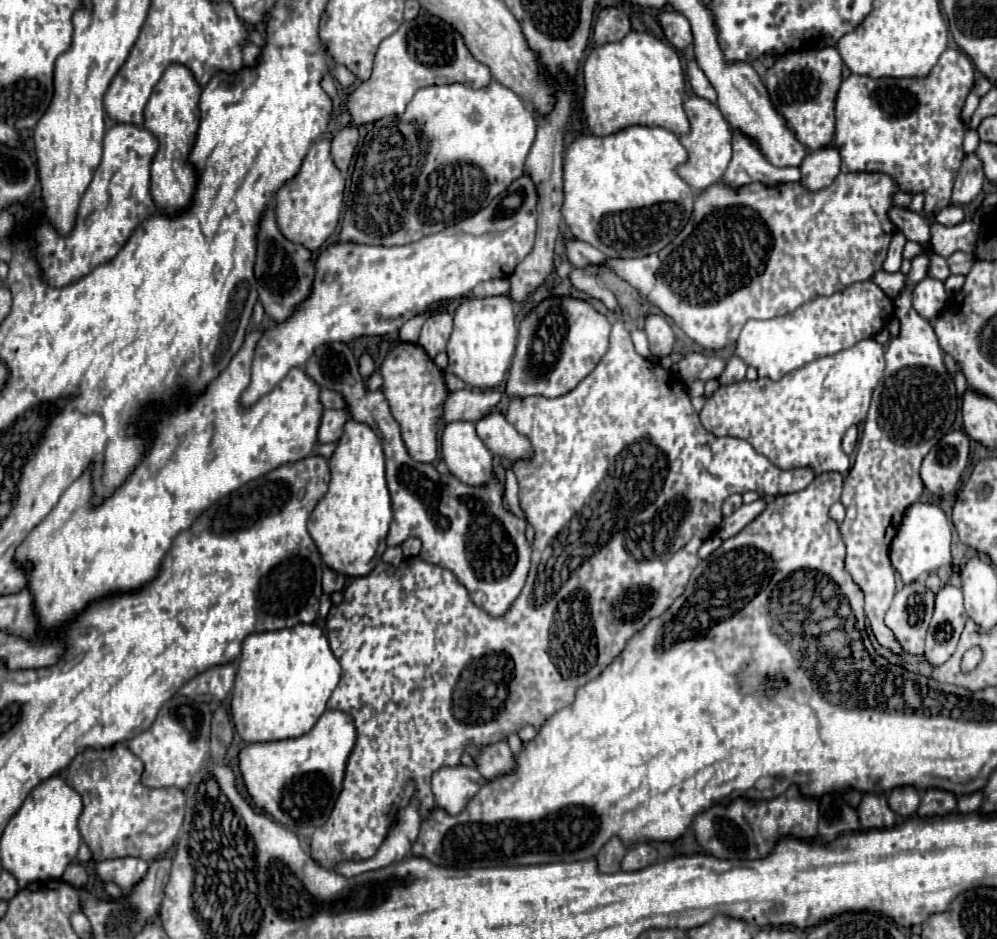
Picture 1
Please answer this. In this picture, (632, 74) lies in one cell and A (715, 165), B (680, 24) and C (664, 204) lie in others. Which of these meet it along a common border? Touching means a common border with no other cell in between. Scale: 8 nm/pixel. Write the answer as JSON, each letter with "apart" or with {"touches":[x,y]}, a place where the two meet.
{"A":{"touches":[686,117]},"B":{"touches":[672,45]},"C":{"touches":[631,125]}}

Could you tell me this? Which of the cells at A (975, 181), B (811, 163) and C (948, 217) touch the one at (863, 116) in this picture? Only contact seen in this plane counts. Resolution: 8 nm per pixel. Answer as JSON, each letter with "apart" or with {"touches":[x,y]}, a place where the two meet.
{"A":{"touches":[955,179]},"B":{"touches":[839,156]},"C":{"touches":[943,207]}}

